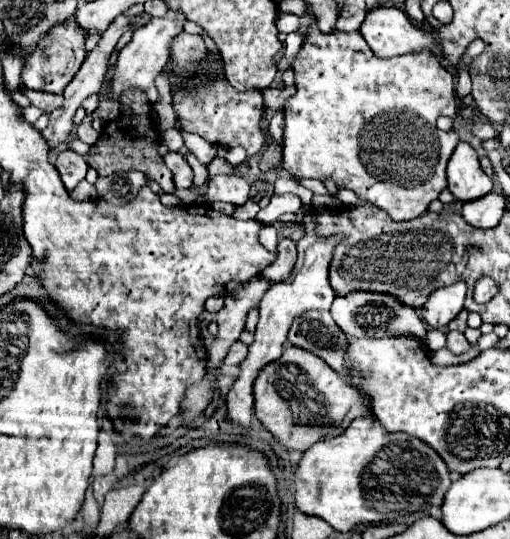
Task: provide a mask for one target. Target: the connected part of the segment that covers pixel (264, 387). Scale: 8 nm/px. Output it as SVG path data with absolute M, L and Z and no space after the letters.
M299 346L285 348L279 360L261 368L253 384L253 396L255 416L287 450L305 452L319 440L339 436L353 420L349 412L355 408L357 418L367 416L365 404L359 400L357 390L349 386L335 370L331 370L321 358L309 350L301 350Z

